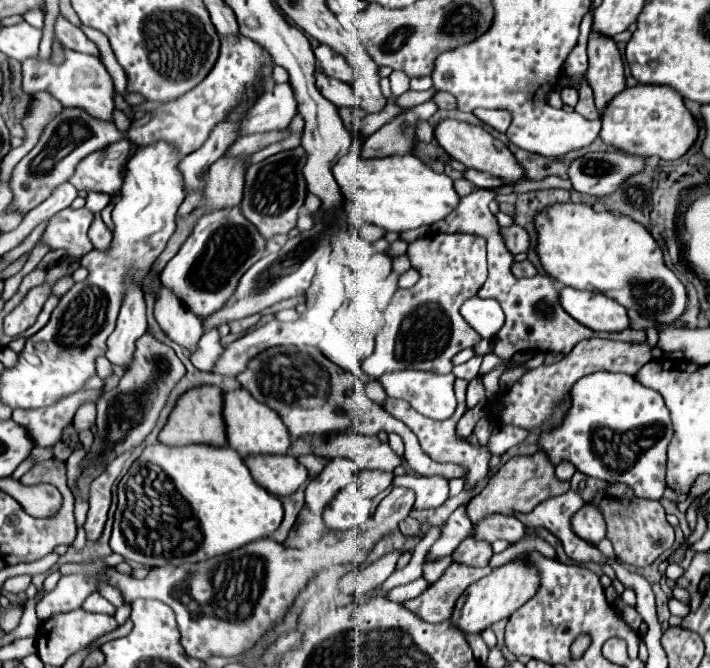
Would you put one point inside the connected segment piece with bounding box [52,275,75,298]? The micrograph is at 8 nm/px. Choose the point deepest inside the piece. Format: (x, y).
(65, 283)

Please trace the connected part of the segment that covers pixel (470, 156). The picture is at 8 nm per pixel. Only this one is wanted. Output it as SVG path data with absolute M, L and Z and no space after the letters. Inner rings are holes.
M442 120L434 128L434 136L436 136L438 144L446 150L446 154L456 158L458 162L462 162L466 168L474 168L474 170L486 172L490 176L498 176L498 180L504 180L510 186L526 178L526 170L520 166L520 162L508 150L508 146L502 144L500 140L496 140L492 134L488 134L480 126L472 126L472 124L458 122L458 120Z

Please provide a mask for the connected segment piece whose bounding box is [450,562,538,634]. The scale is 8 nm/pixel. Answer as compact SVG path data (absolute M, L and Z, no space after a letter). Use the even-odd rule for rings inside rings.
M508 562L500 568L494 568L486 578L470 584L464 594L458 598L450 622L452 626L458 626L464 634L482 634L488 626L502 618L510 618L514 610L518 610L522 604L526 604L538 588L538 572L526 564Z

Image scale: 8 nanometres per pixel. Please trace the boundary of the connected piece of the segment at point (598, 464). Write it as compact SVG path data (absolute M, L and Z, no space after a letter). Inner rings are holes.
M596 372L578 380L570 396L572 408L564 422L540 438L540 446L550 456L552 464L570 460L576 470L584 472L586 476L594 476L604 482L618 480L628 484L638 498L660 500L666 490L666 448L674 436L670 410L666 408L662 396L652 388L642 386L634 376L614 372Z

